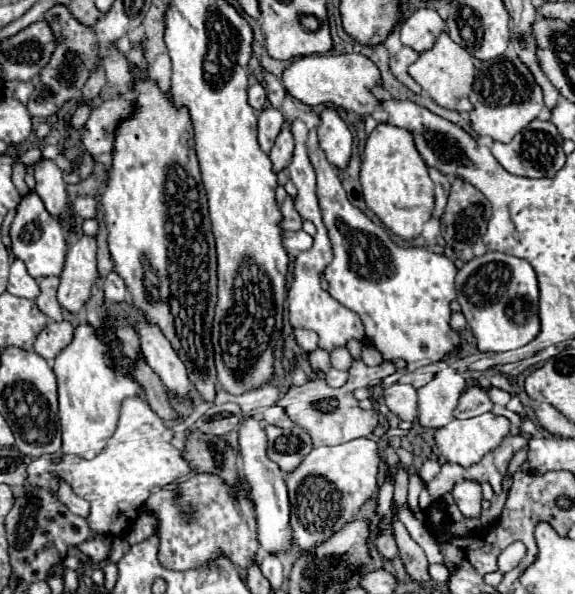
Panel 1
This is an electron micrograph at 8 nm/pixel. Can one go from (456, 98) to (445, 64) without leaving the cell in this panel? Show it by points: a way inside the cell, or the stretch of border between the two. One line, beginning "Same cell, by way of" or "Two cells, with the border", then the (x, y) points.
Same cell, by way of (460, 84)

